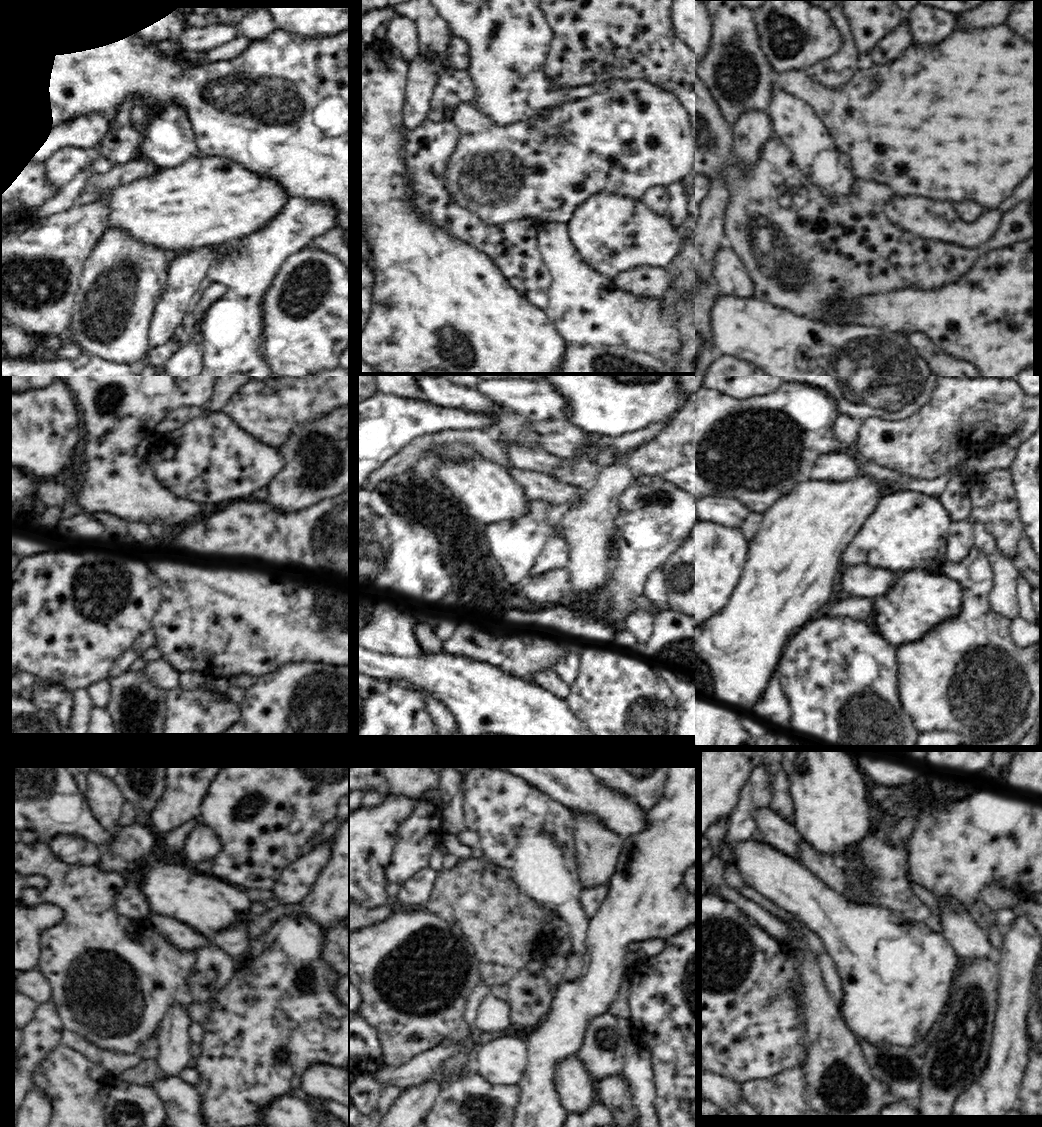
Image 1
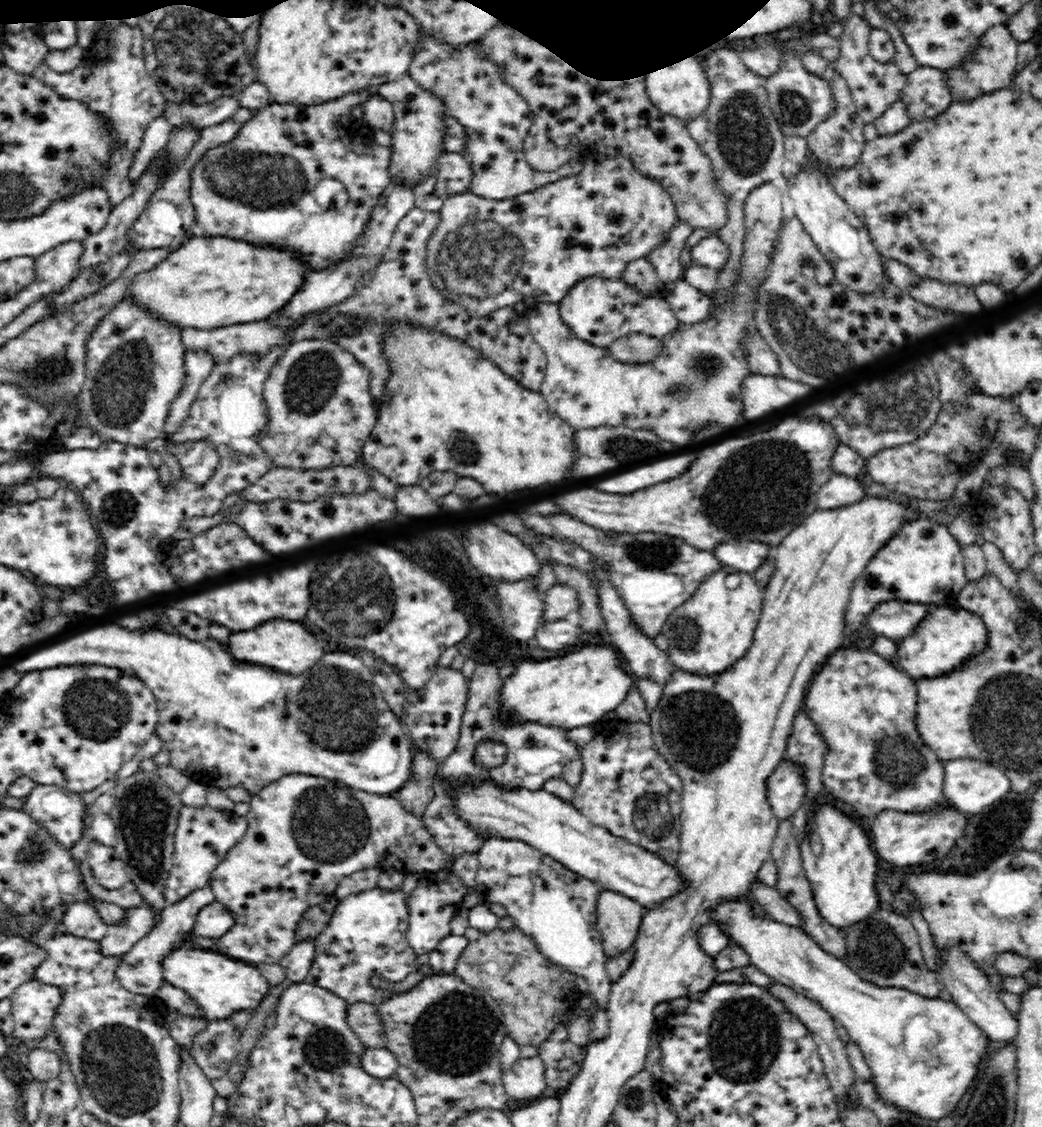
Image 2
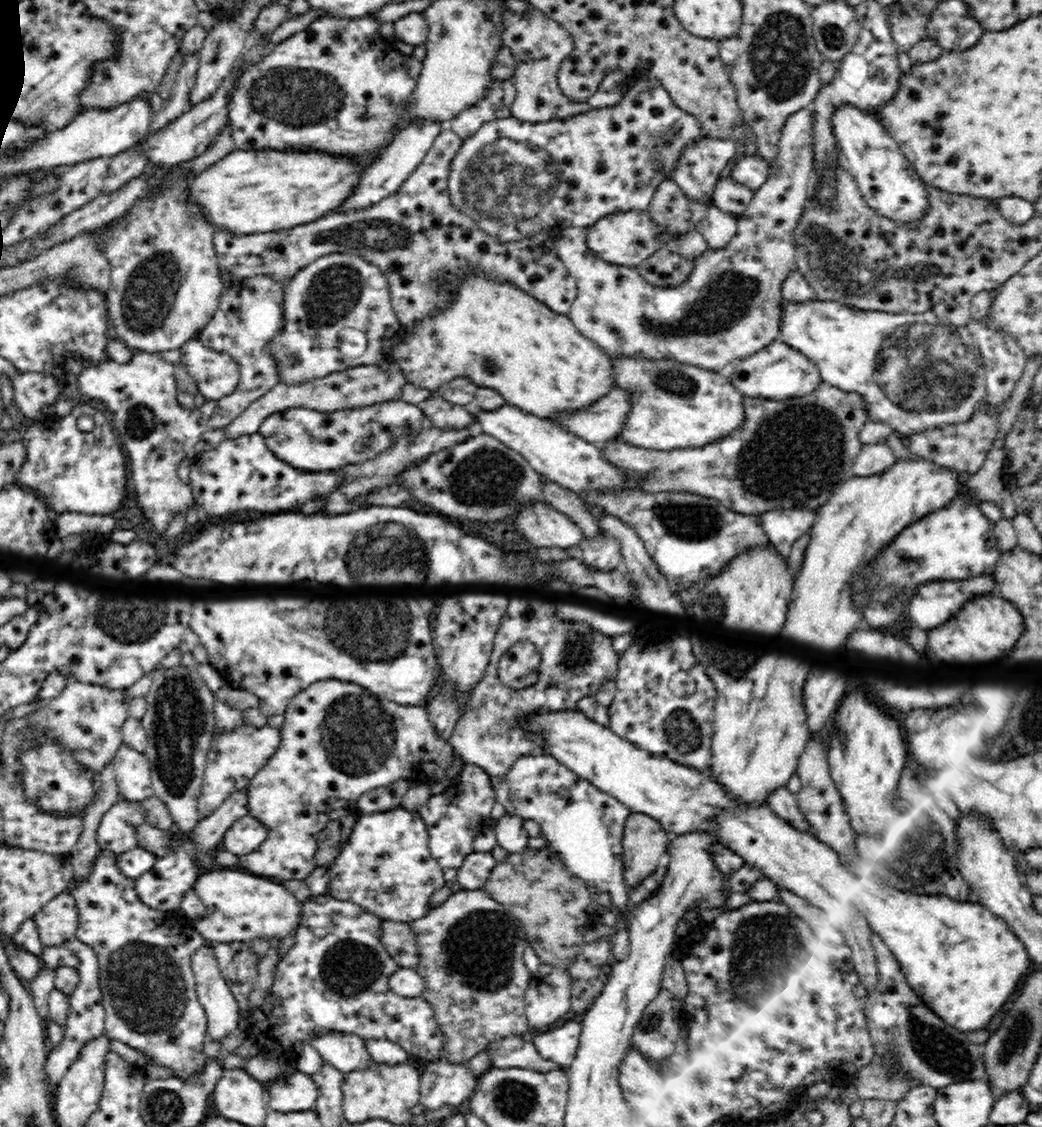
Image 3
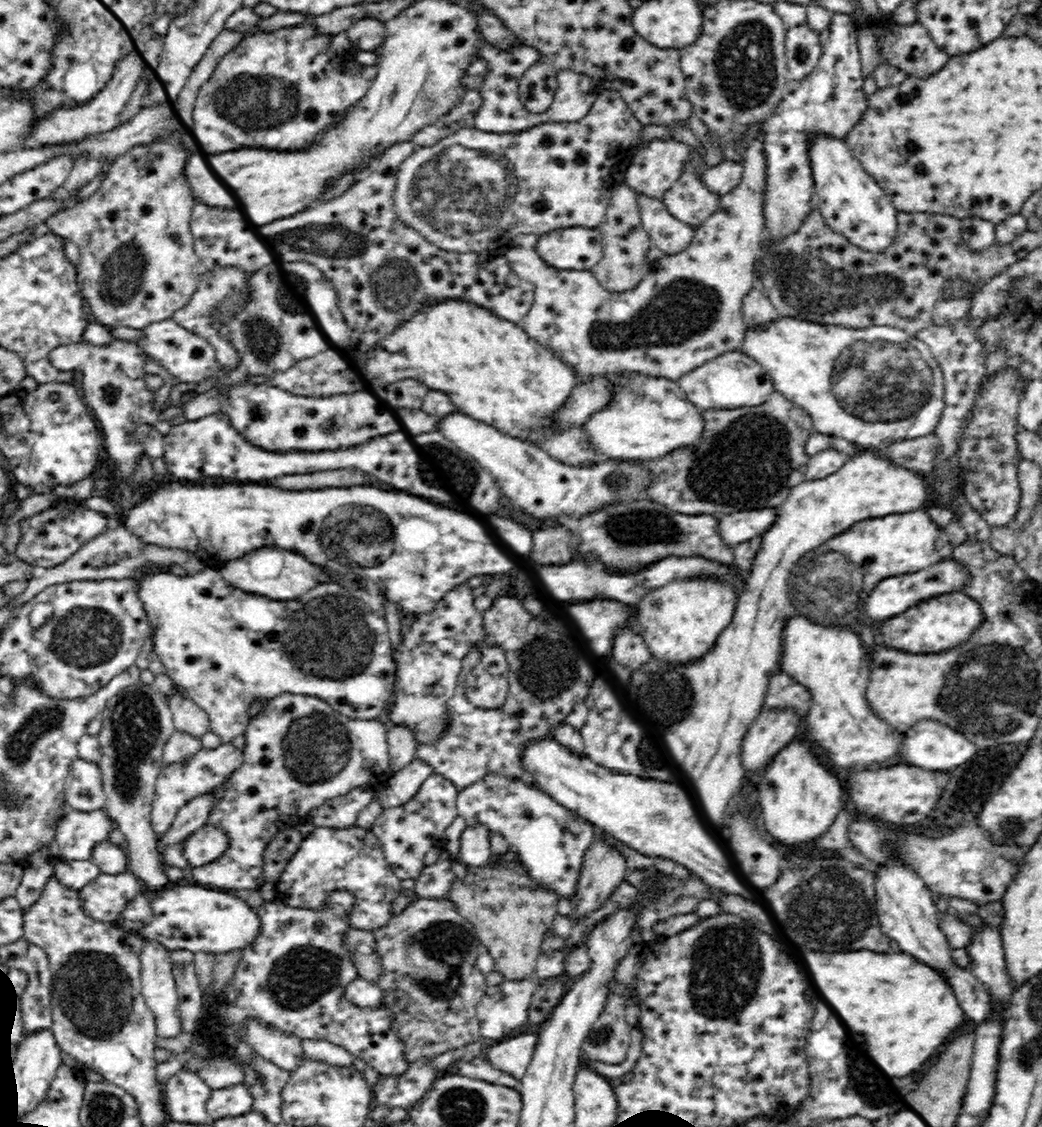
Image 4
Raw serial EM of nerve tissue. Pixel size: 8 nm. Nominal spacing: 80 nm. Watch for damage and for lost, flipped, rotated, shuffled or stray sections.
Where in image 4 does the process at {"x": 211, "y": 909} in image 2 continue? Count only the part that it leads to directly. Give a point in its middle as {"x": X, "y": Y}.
{"x": 207, "y": 845}

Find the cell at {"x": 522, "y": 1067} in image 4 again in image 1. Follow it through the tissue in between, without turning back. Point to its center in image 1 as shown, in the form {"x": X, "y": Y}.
{"x": 503, "y": 1062}

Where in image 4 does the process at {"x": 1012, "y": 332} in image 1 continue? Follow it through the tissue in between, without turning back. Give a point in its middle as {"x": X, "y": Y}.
{"x": 1025, "y": 306}

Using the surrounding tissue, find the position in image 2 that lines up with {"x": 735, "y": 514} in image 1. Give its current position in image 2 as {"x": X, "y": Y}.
{"x": 749, "y": 551}

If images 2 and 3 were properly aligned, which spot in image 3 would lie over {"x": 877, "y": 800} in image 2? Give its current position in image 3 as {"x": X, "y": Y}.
{"x": 908, "y": 699}

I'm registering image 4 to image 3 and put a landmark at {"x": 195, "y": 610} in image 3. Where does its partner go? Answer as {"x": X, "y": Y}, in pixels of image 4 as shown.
{"x": 151, "y": 635}

